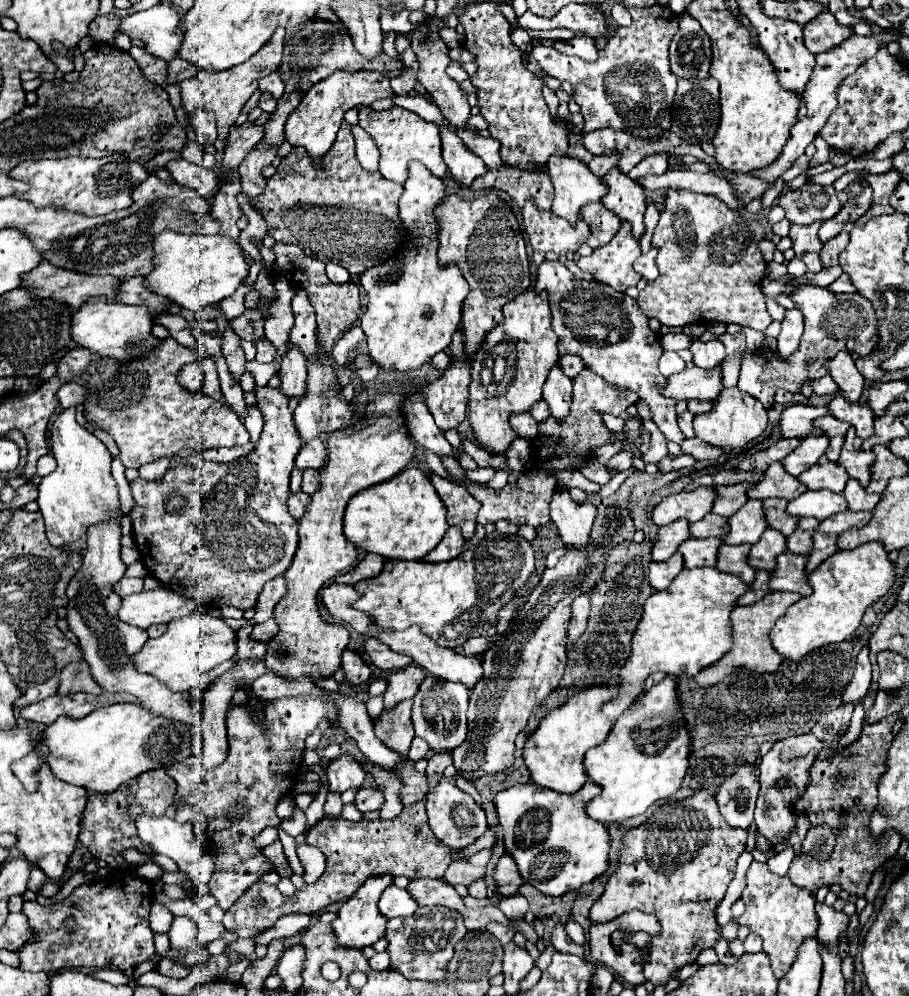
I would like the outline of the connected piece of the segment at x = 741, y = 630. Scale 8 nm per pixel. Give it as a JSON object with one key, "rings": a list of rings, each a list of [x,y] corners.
{"rings":[[[770,592],[764,600],[758,600],[756,604],[750,606],[736,606],[732,612],[732,638],[734,638],[734,646],[732,650],[716,664],[708,666],[704,670],[704,676],[708,680],[708,684],[716,684],[720,682],[724,676],[734,674],[740,668],[752,670],[752,672],[776,672],[776,668],[784,662],[784,658],[774,650],[772,642],[770,642],[770,630],[774,628],[776,620],[780,616],[786,614],[786,610],[798,602],[802,596],[796,592]]]}

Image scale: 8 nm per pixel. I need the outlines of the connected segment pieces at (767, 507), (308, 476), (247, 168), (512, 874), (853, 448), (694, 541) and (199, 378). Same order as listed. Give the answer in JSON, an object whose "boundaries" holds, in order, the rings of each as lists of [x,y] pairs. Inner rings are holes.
{"boundaries":[[[[768,498],[764,500],[764,514],[770,528],[776,528],[784,536],[790,536],[796,530],[796,524],[800,518],[788,514],[786,506],[788,506],[788,500],[784,498]]],[[[306,470],[304,480],[302,480],[302,492],[312,496],[318,490],[320,490],[320,472],[318,470]]],[[[256,146],[248,152],[248,156],[244,158],[244,162],[240,164],[240,184],[242,190],[252,198],[258,196],[264,190],[264,176],[262,170],[272,164],[272,160],[276,158],[276,146],[270,146],[266,150],[258,150]]],[[[504,854],[496,866],[496,872],[494,872],[494,878],[496,878],[496,886],[498,886],[498,892],[502,896],[510,896],[510,894],[516,894],[518,888],[522,886],[522,876],[518,874],[518,868],[516,868],[516,862],[510,854]]],[[[850,428],[846,434],[846,442],[844,442],[838,464],[846,468],[850,478],[856,478],[866,488],[872,478],[872,464],[874,462],[876,462],[874,452],[866,452],[862,448],[862,438],[858,438],[856,430]]],[[[688,538],[678,552],[684,556],[688,568],[696,566],[716,566],[718,562],[718,548],[724,544],[724,538]]],[[[190,362],[186,366],[180,368],[178,372],[178,382],[180,386],[184,386],[188,392],[192,394],[202,394],[202,388],[204,388],[204,372],[200,368],[200,362]],[[196,378],[196,380],[194,380]],[[196,382],[196,384],[194,384]]]]}

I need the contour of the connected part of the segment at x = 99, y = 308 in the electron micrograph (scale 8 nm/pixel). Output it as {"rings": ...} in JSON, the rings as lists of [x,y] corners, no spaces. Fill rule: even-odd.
{"rings":[[[88,300],[82,308],[72,316],[70,334],[78,346],[94,350],[102,356],[116,358],[118,362],[136,360],[148,350],[152,350],[160,340],[150,334],[152,330],[152,316],[146,308],[140,306],[126,306],[126,304],[108,304],[106,300]]]}

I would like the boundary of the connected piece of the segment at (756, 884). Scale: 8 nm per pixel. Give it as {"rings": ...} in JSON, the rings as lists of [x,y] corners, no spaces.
{"rings":[[[750,866],[746,872],[746,888],[742,892],[746,910],[736,924],[748,926],[750,932],[758,934],[764,942],[764,952],[772,960],[772,972],[782,978],[794,964],[800,944],[806,938],[814,938],[818,932],[818,920],[812,904],[816,904],[814,894],[790,882],[788,876],[778,876],[768,870],[768,866]]]}

